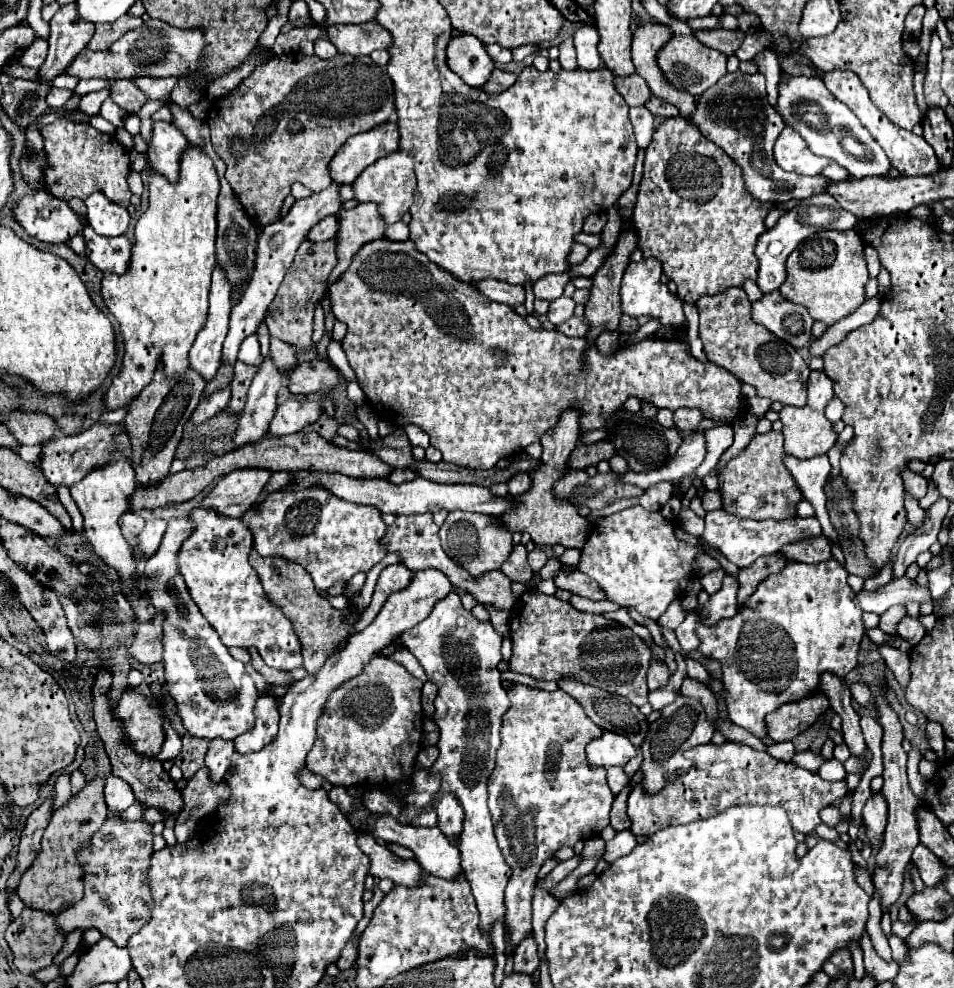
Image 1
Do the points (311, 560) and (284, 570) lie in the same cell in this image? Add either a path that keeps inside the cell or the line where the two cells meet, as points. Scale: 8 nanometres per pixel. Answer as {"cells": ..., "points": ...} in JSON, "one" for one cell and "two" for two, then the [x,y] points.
{"cells":"two","points":[[262,555],[265,557],[281,556],[289,561],[301,564],[304,570],[307,570],[308,574],[312,576],[315,589]]}

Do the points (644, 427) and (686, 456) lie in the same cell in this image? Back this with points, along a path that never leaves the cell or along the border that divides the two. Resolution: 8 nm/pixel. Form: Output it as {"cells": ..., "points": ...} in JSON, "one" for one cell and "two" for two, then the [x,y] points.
{"cells":"two","points":[[629,471],[636,474],[650,473],[667,466],[675,458],[676,452],[683,442],[684,434]]}

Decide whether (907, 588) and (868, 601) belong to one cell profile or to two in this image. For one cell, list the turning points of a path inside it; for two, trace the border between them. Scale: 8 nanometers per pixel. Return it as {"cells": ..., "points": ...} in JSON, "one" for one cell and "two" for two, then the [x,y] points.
{"cells":"one","points":[[889,599]]}

